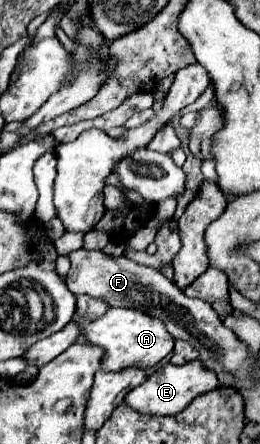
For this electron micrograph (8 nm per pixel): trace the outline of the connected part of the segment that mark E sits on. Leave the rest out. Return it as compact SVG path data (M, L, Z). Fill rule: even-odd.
M190 361L190 363L184 363L184 365L164 365L160 367L158 371L150 373L148 379L134 387L126 397L124 397L124 403L130 405L132 409L140 411L140 413L150 413L150 415L174 415L174 413L180 413L184 411L190 401L198 395L202 395L204 391L210 391L210 389L216 389L218 387L218 379L214 377L214 373L206 371L204 365L200 361Z

